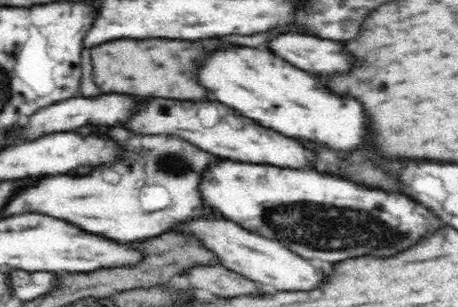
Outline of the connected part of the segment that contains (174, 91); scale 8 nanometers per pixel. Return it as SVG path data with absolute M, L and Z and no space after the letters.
M115 39L101 43L91 51L93 79L103 93L127 95L165 95L169 99L205 99L197 91L197 83L189 79L189 59L197 55L197 47L205 43L223 43L217 39L177 41L177 39Z

